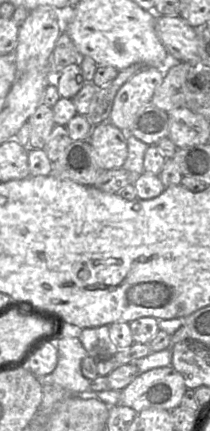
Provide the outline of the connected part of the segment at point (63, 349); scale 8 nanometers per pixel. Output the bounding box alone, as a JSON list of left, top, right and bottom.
[37,337,89,393]

